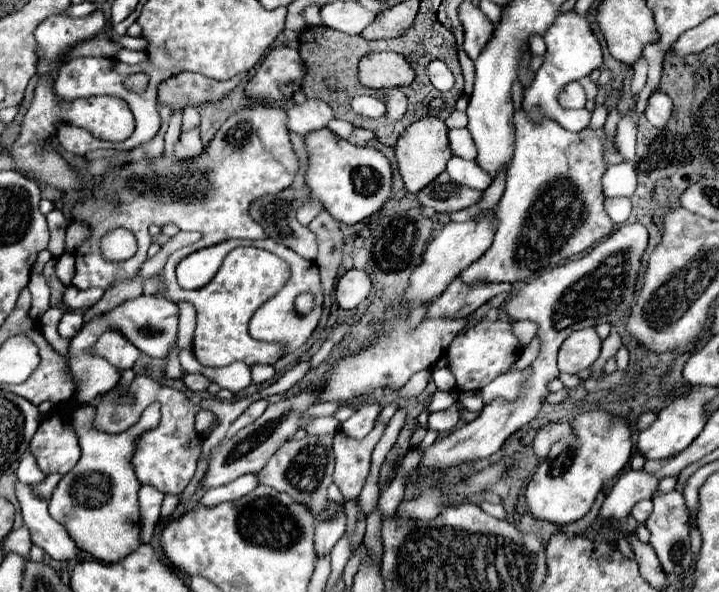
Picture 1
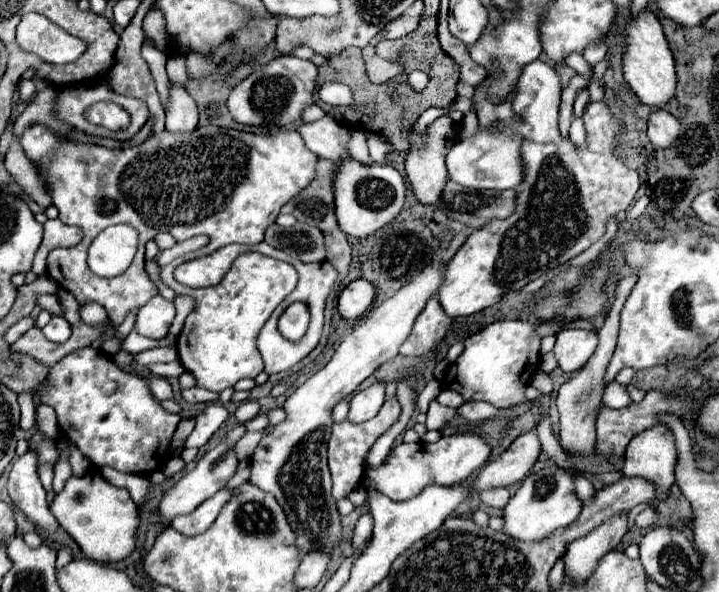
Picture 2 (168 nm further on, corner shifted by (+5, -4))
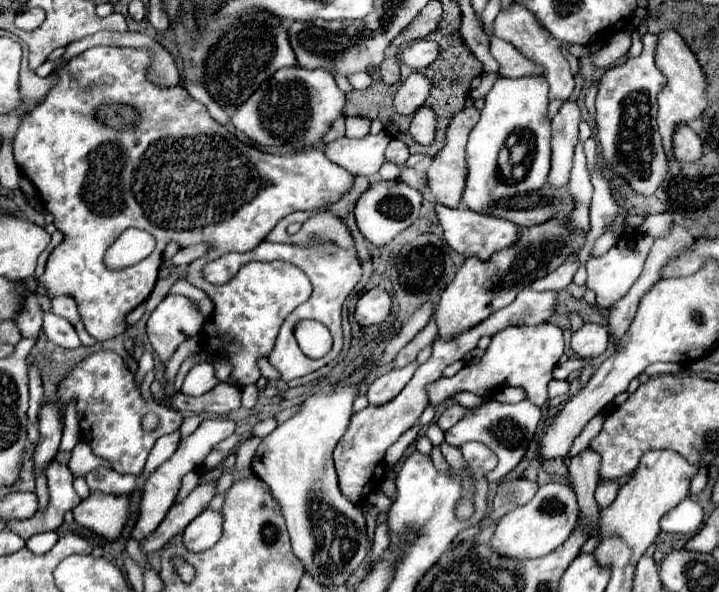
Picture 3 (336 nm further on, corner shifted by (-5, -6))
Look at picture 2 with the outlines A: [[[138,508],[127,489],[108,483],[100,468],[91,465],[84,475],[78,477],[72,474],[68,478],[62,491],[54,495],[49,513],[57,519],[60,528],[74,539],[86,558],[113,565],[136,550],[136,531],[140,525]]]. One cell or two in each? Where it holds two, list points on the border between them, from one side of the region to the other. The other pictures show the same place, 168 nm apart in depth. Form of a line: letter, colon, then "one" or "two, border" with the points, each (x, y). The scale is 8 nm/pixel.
A: one

